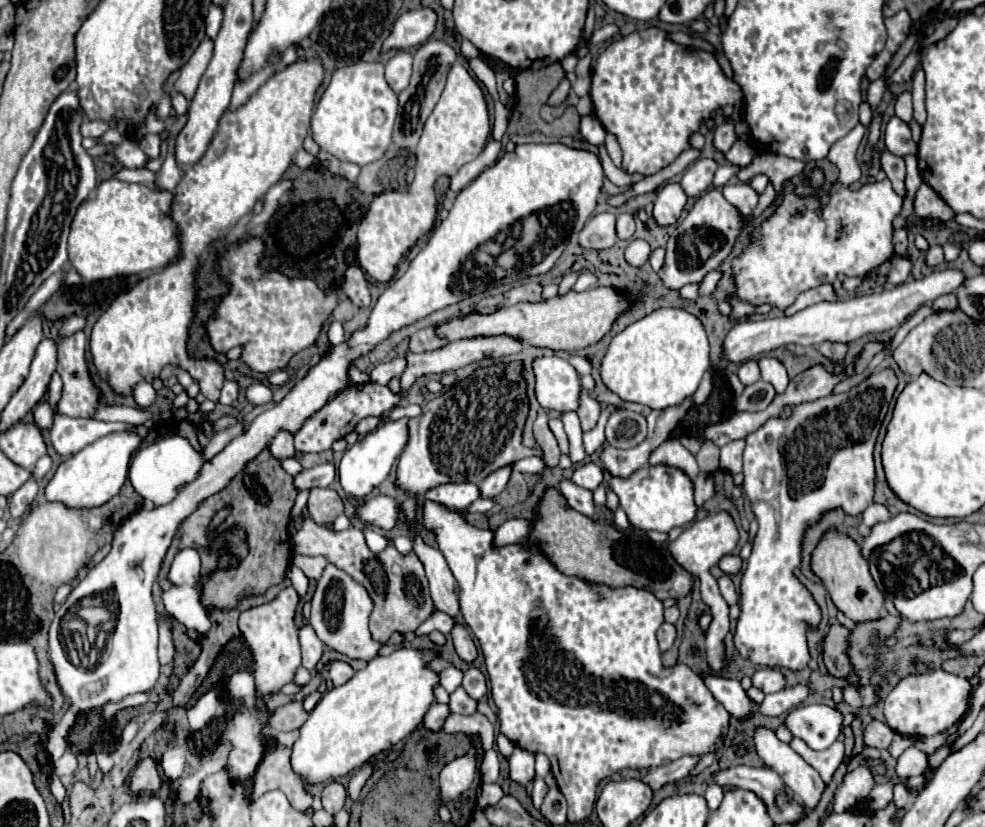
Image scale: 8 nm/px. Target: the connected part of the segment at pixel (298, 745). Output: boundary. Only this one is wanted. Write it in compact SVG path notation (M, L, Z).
M398 647L386 657L376 655L368 661L366 669L358 671L348 683L326 691L322 701L308 715L308 721L300 727L300 737L292 747L292 769L296 769L296 773L306 777L310 783L338 779L348 771L362 767L378 753L390 751L398 741L412 735L424 721L426 711L436 703L434 689L440 685L440 673L430 669L430 663L438 657L440 649Z

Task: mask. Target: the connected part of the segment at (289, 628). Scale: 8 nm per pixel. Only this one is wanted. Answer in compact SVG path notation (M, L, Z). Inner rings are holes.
M294 587L282 589L270 603L256 605L240 613L238 627L246 647L254 655L254 679L260 693L278 691L282 685L292 681L296 667L300 665L300 645L298 645L298 627L294 625L294 613L298 607L298 593Z

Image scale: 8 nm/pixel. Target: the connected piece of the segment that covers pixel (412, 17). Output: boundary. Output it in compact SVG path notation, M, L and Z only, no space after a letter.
M420 7L398 17L390 37L384 41L384 49L410 49L428 41L434 33L438 15L430 7Z

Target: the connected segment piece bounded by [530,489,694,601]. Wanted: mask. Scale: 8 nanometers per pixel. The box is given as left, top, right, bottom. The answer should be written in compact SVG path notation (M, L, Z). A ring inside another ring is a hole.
M548 489L540 501L540 517L530 533L530 543L540 545L548 559L564 573L582 577L590 583L608 587L636 587L652 591L660 601L674 597L682 599L692 589L692 575L674 561L666 545L652 543L644 537L624 535L614 525L596 523L590 517L576 513L556 489Z

